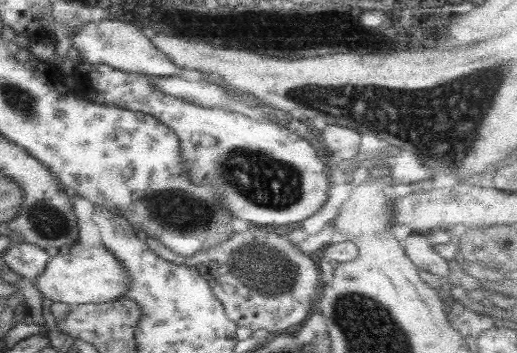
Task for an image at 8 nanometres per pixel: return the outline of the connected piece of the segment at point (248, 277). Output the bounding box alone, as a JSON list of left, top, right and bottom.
[145,225,319,334]

